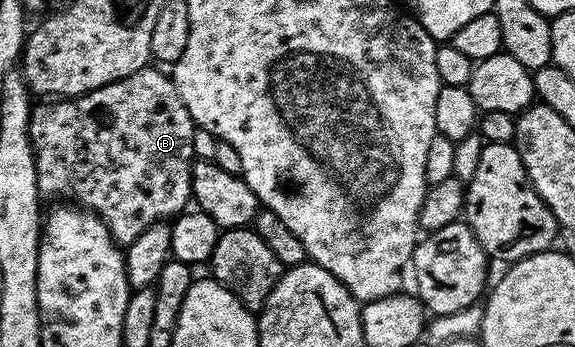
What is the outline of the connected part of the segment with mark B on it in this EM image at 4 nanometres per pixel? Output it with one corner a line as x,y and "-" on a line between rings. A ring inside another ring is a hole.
148,67
146,69
142,69
141,71
137,71
133,75
129,75
125,79
109,83
105,87
97,87
93,91
89,91
88,93
82,93
80,97
68,97
66,99
59,99
51,104
39,103
36,104
31,110
31,126
29,126
29,128
27,129
27,133
31,136
31,149
35,152
35,170
37,171
37,183
39,184
40,194
42,194
44,198
59,197
55,199
62,199
64,202
74,203
84,209
91,210
92,213
97,214
97,216
99,216
99,218
101,218
103,222
107,224
107,229
109,230
109,232
111,232
111,238
113,238
113,240
115,240
115,244
120,247
126,247
128,245
131,245
137,239
137,235
141,235
141,231
145,231
146,229
148,229
148,227
150,227
150,225
158,225
160,223
166,222
168,219
174,218
176,215
184,212
184,210
188,208
189,202
192,200
191,167
193,162
196,160
195,152
193,151
193,135
195,134
197,126
195,120
189,115
189,111
185,107
185,103
183,102
183,100
181,99
181,95
177,91
174,80
172,80
172,78
168,76
168,74
166,77
166,75
162,73
162,71
164,72
162,68
159,69
154,69
154,67

